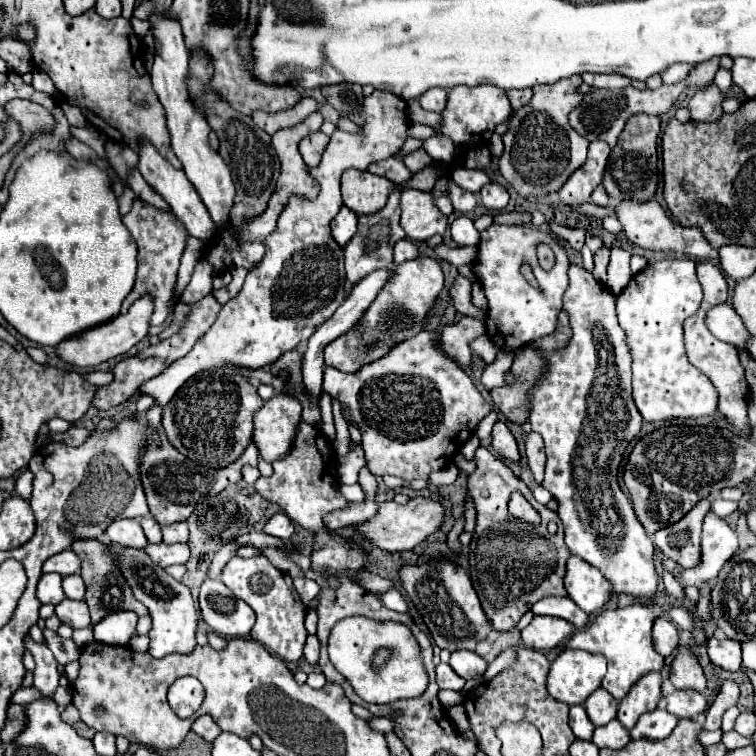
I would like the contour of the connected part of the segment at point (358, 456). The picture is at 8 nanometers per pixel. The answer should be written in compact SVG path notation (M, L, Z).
M349 423L348 428L351 439L356 442L356 448L338 460L338 478L344 484L354 484L358 480L360 470L366 468L366 458L361 447L361 433L358 427Z

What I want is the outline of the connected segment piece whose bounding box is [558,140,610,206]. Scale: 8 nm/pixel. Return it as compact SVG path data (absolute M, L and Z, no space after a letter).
M594 140L588 148L588 160L578 172L574 172L566 184L558 190L558 204L562 206L578 206L590 200L592 190L602 182L602 174L606 168L606 160L610 156L610 148L600 140Z

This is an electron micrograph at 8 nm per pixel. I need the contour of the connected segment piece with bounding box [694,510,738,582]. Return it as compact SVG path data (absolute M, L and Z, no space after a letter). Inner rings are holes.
M710 510L702 524L702 554L700 564L694 568L694 576L698 576L700 582L714 580L734 552L738 552L734 530Z

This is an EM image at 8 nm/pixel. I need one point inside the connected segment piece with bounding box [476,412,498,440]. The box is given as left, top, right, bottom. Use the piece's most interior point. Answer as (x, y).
(484, 428)

